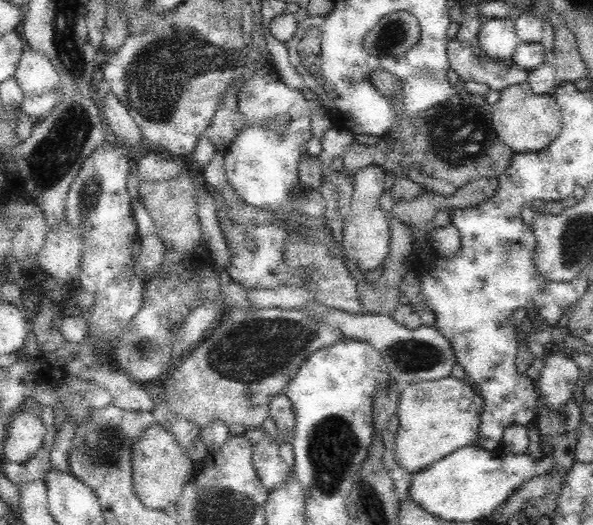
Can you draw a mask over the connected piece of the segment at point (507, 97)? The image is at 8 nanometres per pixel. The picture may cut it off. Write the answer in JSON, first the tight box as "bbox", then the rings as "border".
{"bbox":[492,82,562,153],"border":[[[528,82],[512,84],[501,91],[501,98],[493,105],[492,126],[499,140],[516,153],[536,152],[558,138],[562,114],[552,94],[535,94]]]}

